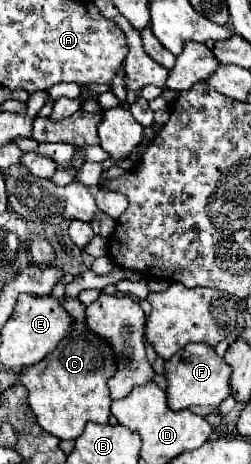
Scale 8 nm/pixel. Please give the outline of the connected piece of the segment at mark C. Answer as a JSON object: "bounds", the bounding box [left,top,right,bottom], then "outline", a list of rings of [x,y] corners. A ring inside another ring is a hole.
{"bounds":[20,330,116,440],"outline":[[[72,330],[64,336],[54,352],[38,364],[20,374],[22,384],[28,388],[28,404],[36,414],[38,424],[60,440],[76,440],[86,422],[106,424],[110,418],[110,390],[108,380],[116,374],[116,356],[112,346],[84,330]]]}

